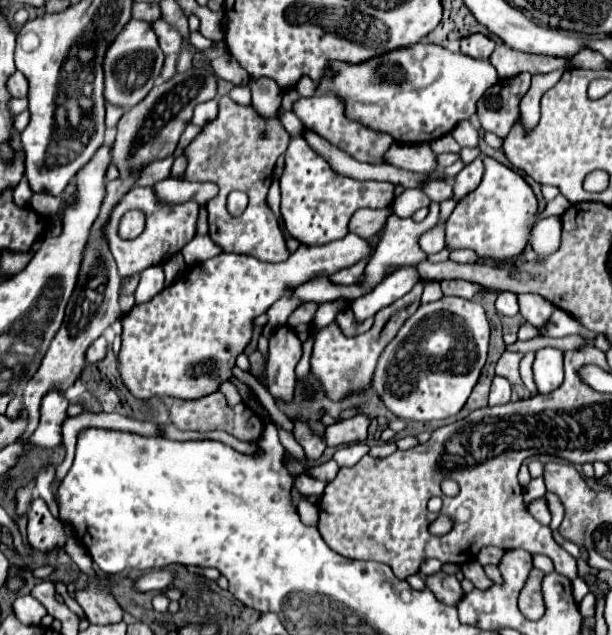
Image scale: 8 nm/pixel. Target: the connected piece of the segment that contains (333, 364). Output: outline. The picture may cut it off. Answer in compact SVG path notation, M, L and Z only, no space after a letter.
M419 281L405 297L401 297L393 305L381 309L375 315L375 325L367 333L361 333L361 335L355 335L355 337L345 337L337 323L331 323L325 329L315 333L315 345L313 345L313 355L311 355L311 371L321 381L323 391L333 401L341 401L351 389L369 391L369 379L373 377L373 369L377 365L377 357L381 355L381 349L393 339L393 335L399 331L399 327L405 323L405 319L417 311L417 307L421 303L423 285L425 285L425 281Z

